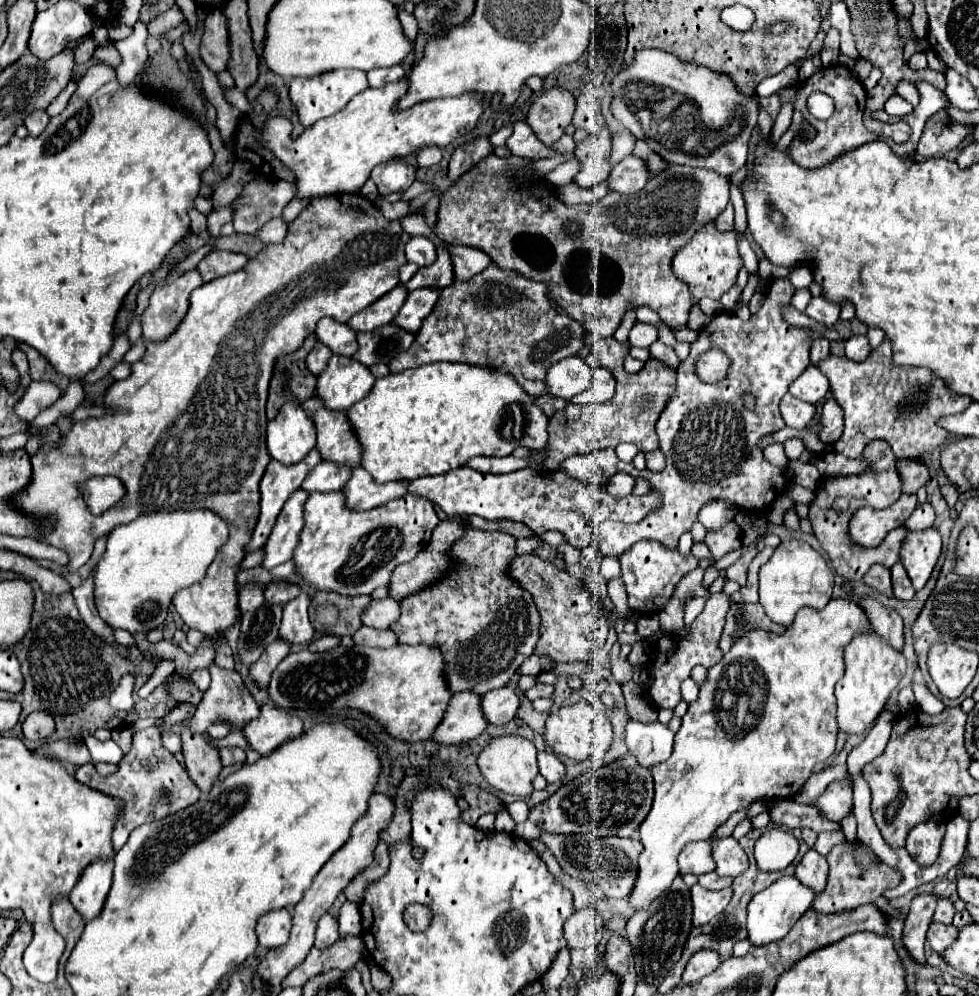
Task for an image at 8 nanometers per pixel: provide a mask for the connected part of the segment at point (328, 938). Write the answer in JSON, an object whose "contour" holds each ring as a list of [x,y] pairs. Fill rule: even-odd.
{"contour":[[[324,914],[320,920],[318,920],[318,928],[316,928],[316,948],[328,948],[332,946],[336,940],[338,940],[338,920],[330,914]]]}

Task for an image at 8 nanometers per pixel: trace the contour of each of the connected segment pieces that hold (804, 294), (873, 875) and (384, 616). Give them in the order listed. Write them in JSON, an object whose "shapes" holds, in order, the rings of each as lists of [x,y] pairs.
{"shapes":[[[[802,288],[802,290],[796,290],[796,292],[794,292],[794,300],[792,300],[792,304],[794,304],[794,308],[796,308],[798,312],[804,312],[804,308],[808,306],[810,300],[812,300],[810,290],[808,290],[808,288]]],[[[844,842],[840,846],[834,846],[828,852],[826,858],[828,858],[828,864],[830,864],[828,884],[812,904],[820,912],[826,912],[826,914],[828,912],[844,912],[844,910],[852,910],[860,904],[876,902],[876,898],[882,896],[884,890],[896,888],[900,884],[900,874],[886,864],[872,866],[872,870],[862,870],[862,866],[856,866],[856,862],[852,858],[852,844],[848,844],[848,842]]],[[[396,598],[372,600],[368,608],[362,612],[362,624],[372,628],[390,628],[396,618],[400,618],[400,604]]]]}

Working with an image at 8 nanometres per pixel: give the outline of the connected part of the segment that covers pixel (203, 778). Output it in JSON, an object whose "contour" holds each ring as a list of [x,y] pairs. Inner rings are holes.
{"contour":[[[184,730],[182,732],[182,754],[184,754],[186,770],[192,782],[200,788],[202,794],[208,794],[222,770],[218,750],[208,742],[206,734]]]}

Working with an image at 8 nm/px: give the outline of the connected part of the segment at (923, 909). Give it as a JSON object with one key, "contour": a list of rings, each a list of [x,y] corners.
{"contour":[[[924,892],[924,894],[914,896],[908,918],[904,922],[904,946],[918,962],[926,962],[924,940],[926,940],[926,932],[928,932],[938,900],[940,896],[934,892]]]}

